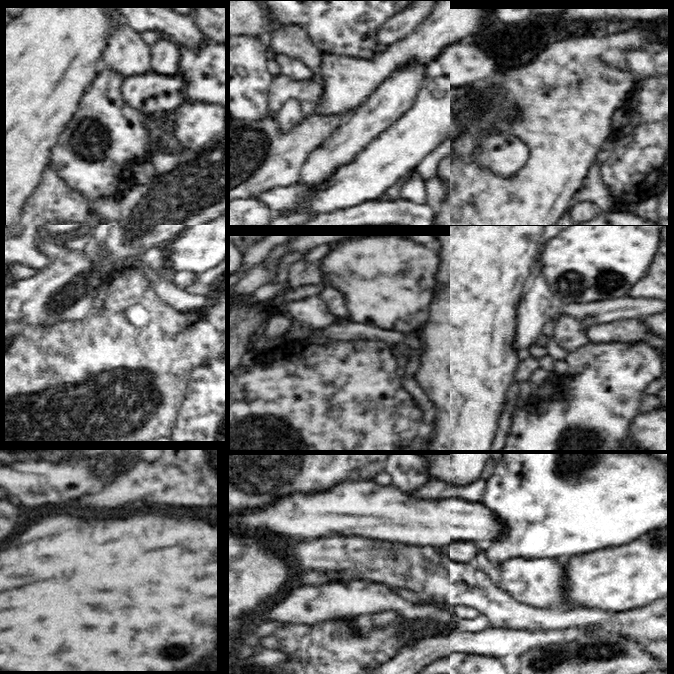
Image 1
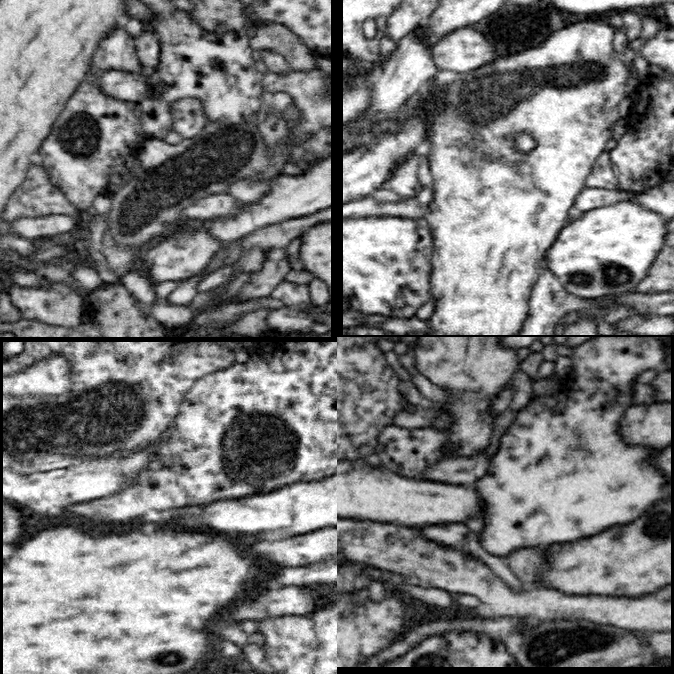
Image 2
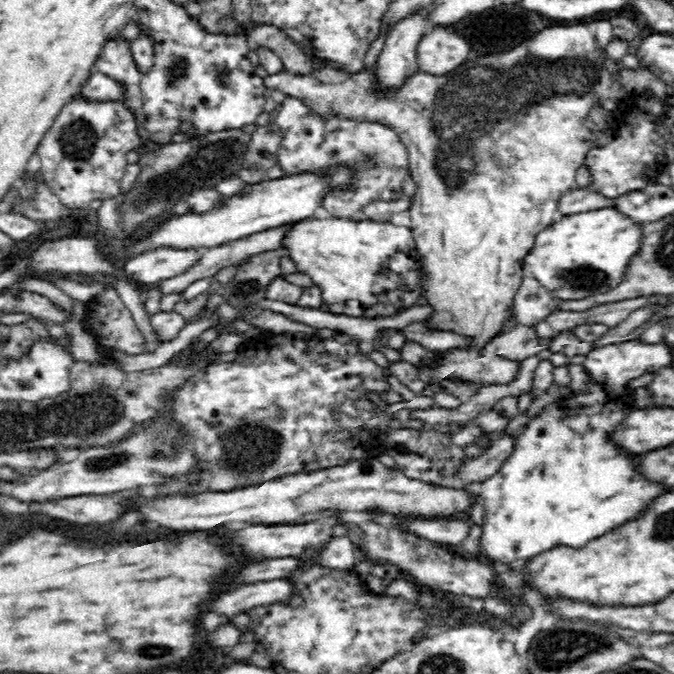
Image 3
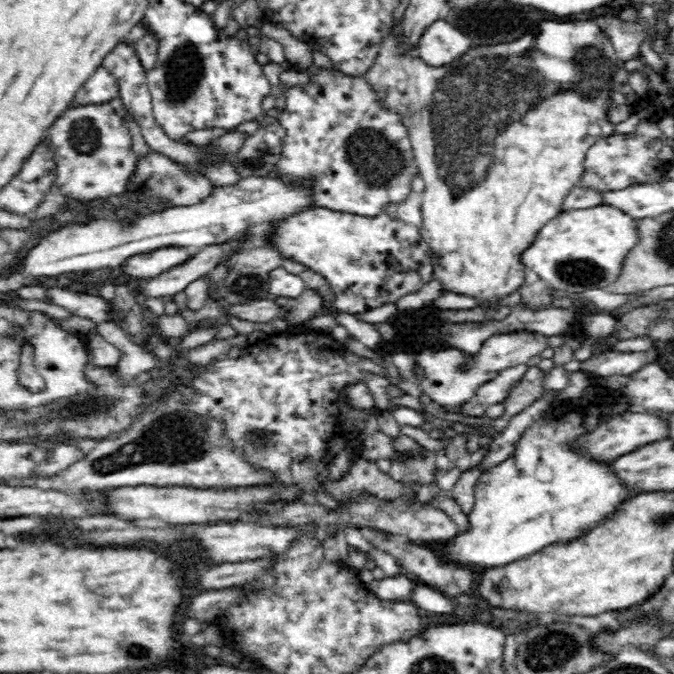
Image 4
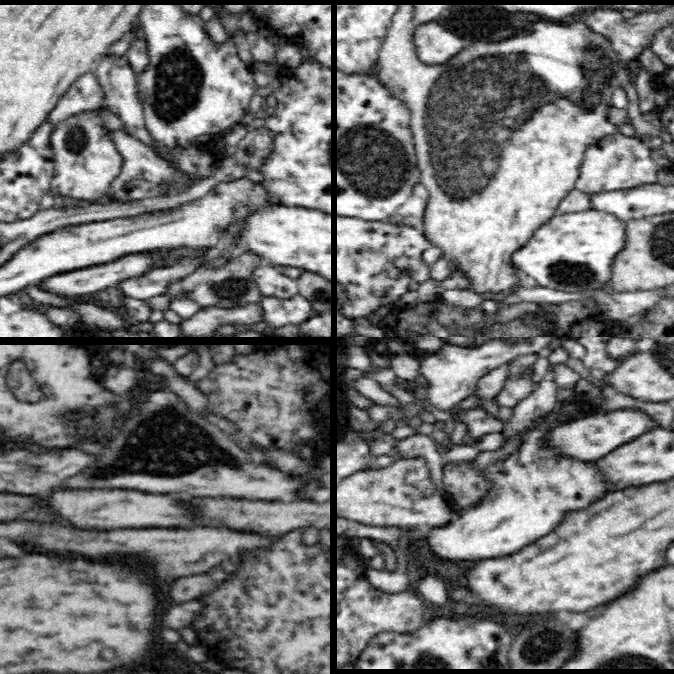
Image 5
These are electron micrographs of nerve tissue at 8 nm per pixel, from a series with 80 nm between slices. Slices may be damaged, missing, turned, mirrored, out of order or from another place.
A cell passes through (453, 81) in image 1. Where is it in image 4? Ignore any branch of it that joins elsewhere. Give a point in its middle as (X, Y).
(440, 43)

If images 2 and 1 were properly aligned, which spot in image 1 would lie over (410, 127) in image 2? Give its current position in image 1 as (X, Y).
(409, 129)

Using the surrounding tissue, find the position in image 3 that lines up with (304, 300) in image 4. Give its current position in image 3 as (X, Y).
(297, 303)

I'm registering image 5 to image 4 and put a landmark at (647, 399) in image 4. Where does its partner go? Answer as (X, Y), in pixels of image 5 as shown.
(647, 393)

